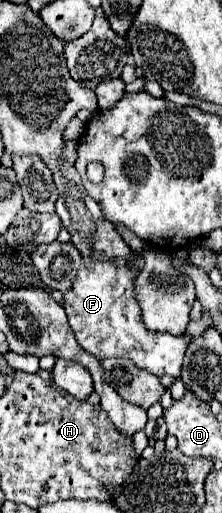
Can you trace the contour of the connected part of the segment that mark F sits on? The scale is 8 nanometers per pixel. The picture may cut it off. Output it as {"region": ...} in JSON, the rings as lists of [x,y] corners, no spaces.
{"region":[[[85,260],[77,272],[73,288],[65,292],[63,308],[69,318],[69,326],[77,336],[77,342],[83,350],[93,354],[95,358],[127,358],[139,368],[155,374],[155,376],[181,376],[183,354],[189,346],[187,336],[171,336],[161,332],[149,332],[141,322],[141,310],[137,306],[133,294],[133,280],[137,272],[133,272],[125,260],[115,262],[95,262]]]}

